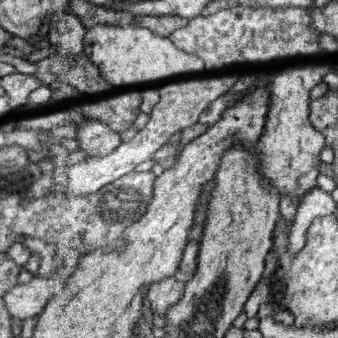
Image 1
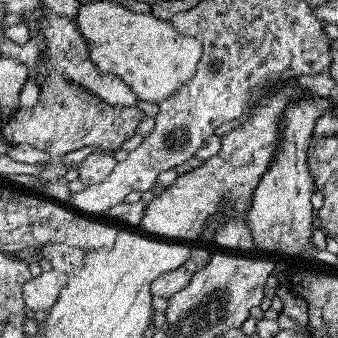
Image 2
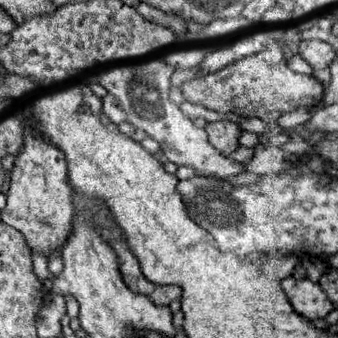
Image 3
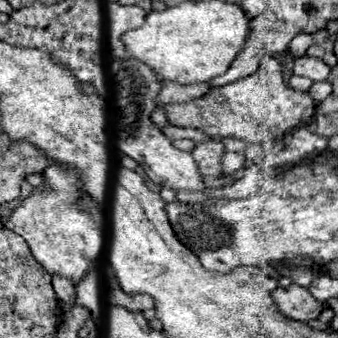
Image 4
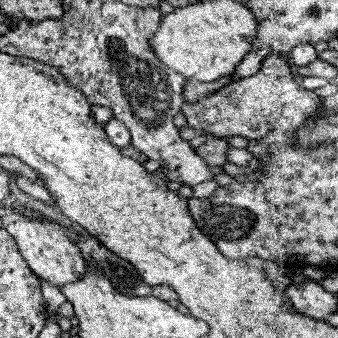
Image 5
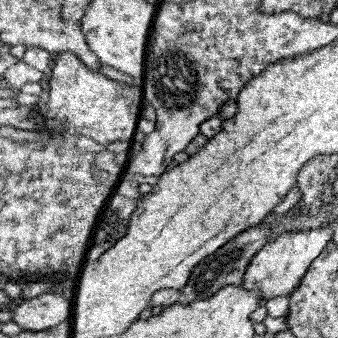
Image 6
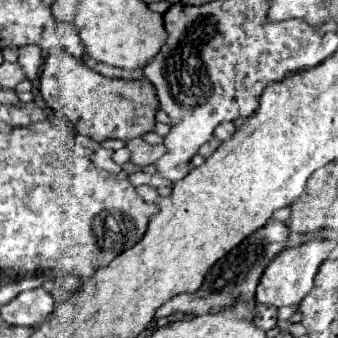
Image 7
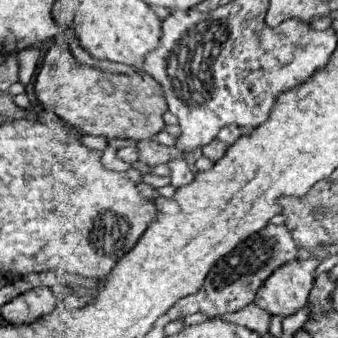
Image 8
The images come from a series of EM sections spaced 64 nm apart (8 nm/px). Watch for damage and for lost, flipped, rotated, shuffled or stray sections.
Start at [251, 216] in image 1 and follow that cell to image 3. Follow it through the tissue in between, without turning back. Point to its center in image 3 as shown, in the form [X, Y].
[136, 333]

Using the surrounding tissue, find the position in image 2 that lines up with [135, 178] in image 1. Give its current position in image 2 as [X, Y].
[125, 207]

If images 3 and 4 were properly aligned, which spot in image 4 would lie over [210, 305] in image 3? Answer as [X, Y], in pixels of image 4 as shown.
[194, 318]

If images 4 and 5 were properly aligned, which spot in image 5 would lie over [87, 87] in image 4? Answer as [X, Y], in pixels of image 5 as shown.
[73, 94]

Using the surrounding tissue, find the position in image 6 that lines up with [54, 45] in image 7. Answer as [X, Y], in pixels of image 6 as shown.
[61, 47]

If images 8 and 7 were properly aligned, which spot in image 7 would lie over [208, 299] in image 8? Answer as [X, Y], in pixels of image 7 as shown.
[210, 300]

